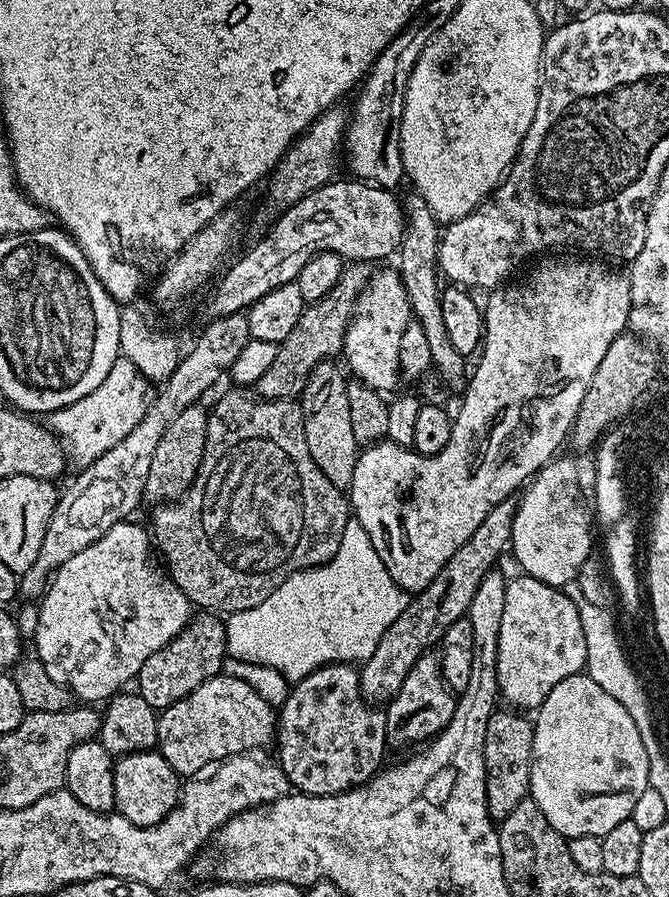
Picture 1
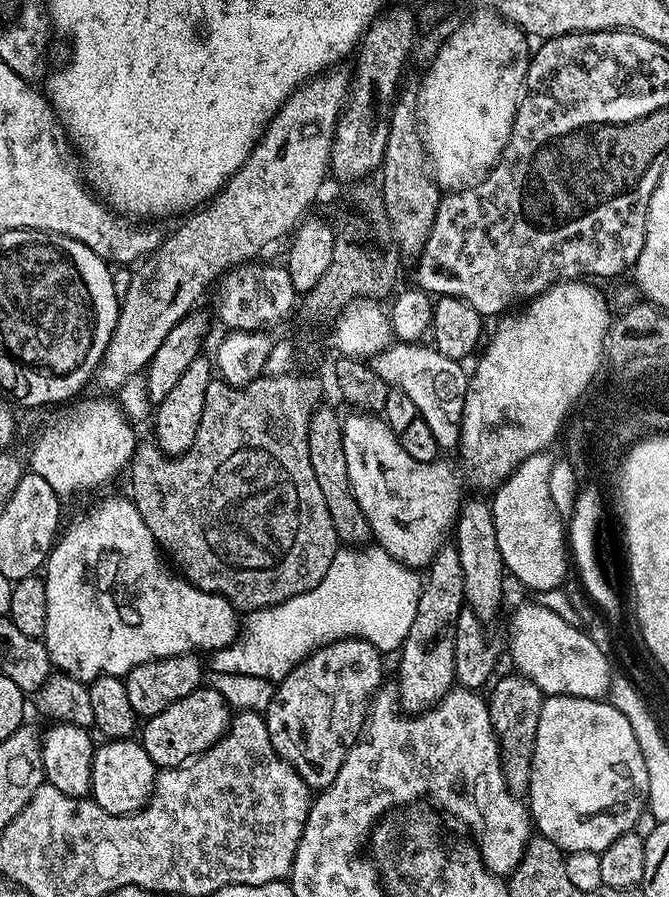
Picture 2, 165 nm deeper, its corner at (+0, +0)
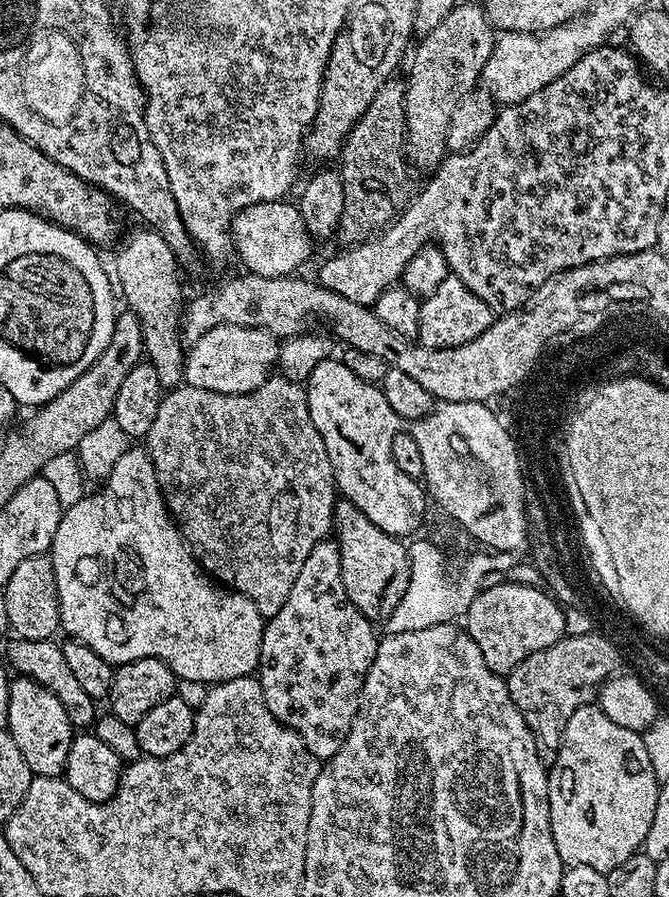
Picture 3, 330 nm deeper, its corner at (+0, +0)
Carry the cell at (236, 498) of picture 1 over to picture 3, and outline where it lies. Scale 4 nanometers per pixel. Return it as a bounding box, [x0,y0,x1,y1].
[146,374,338,618]

